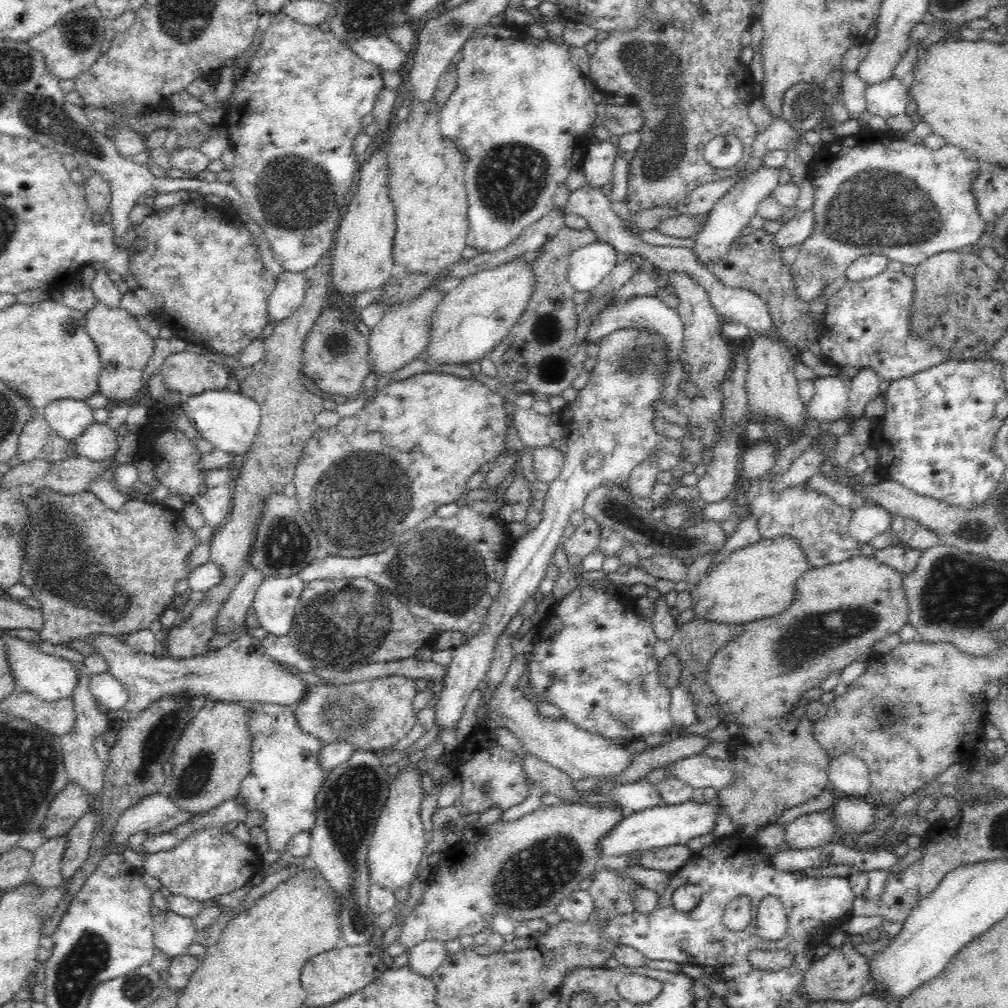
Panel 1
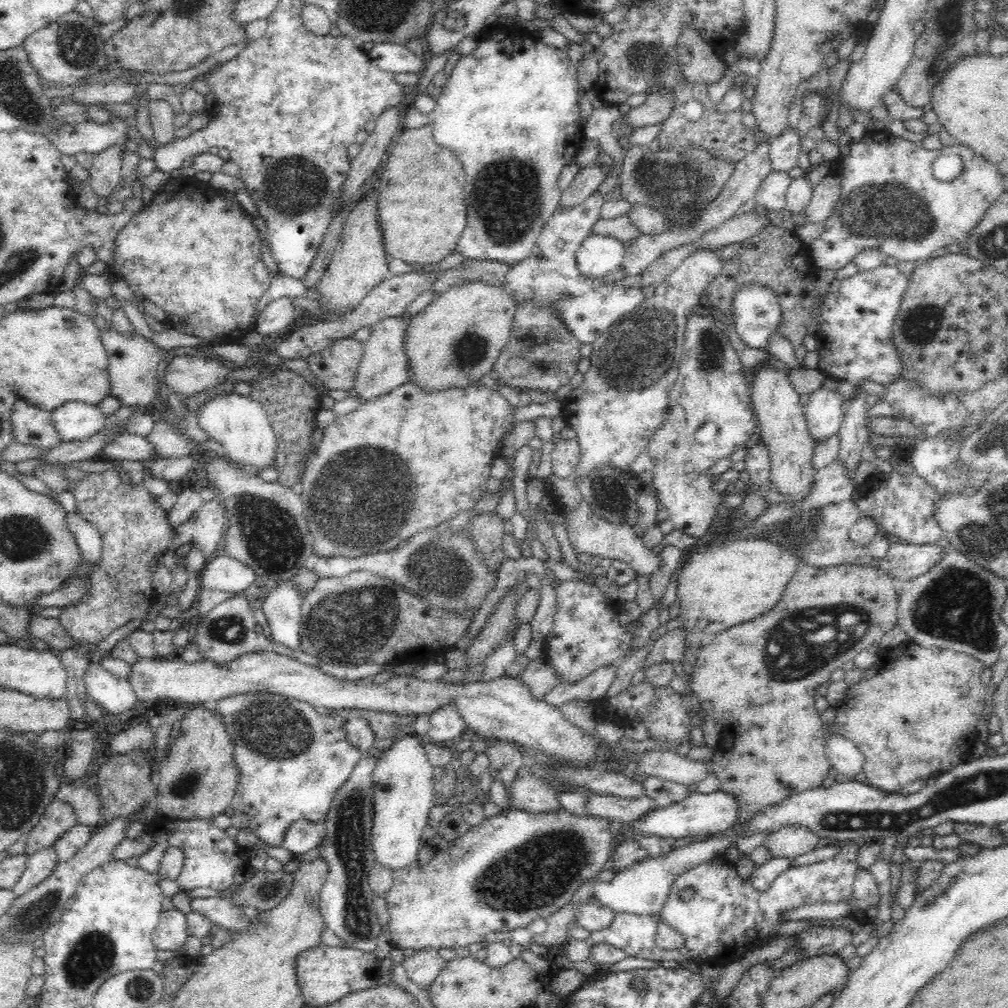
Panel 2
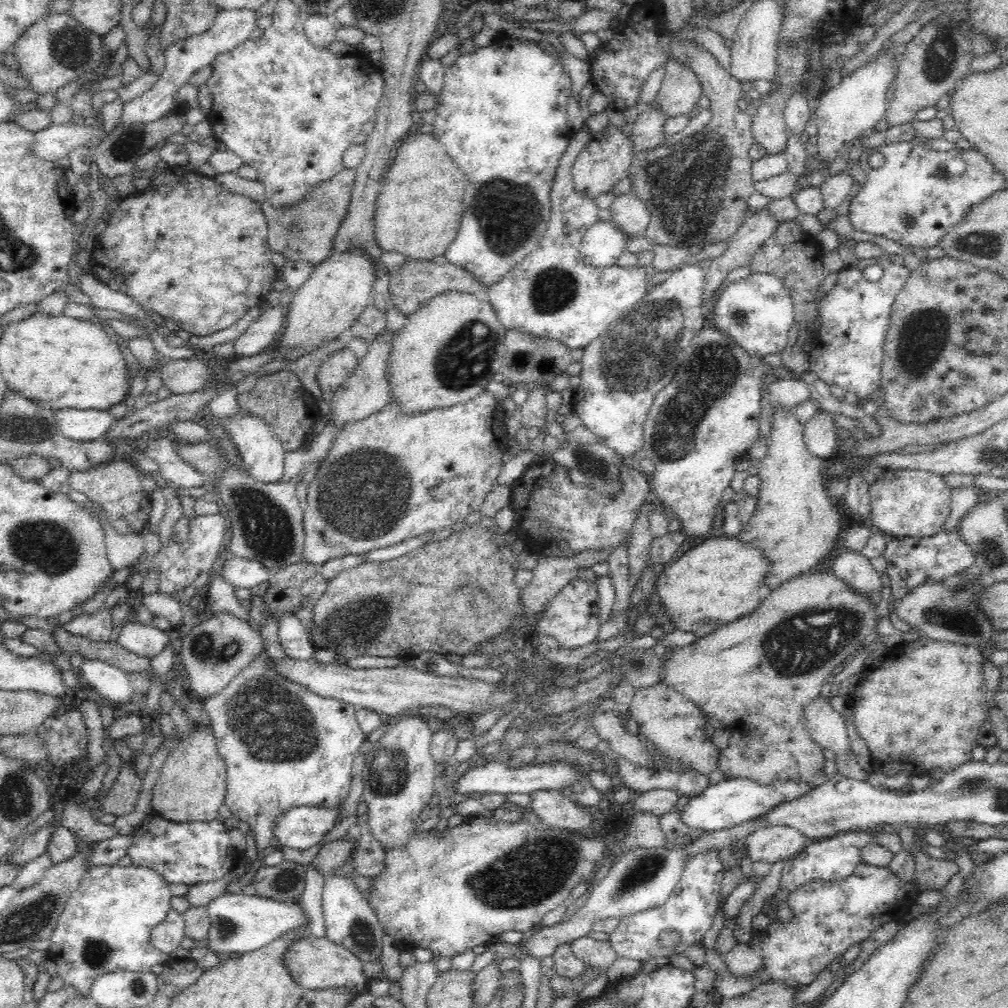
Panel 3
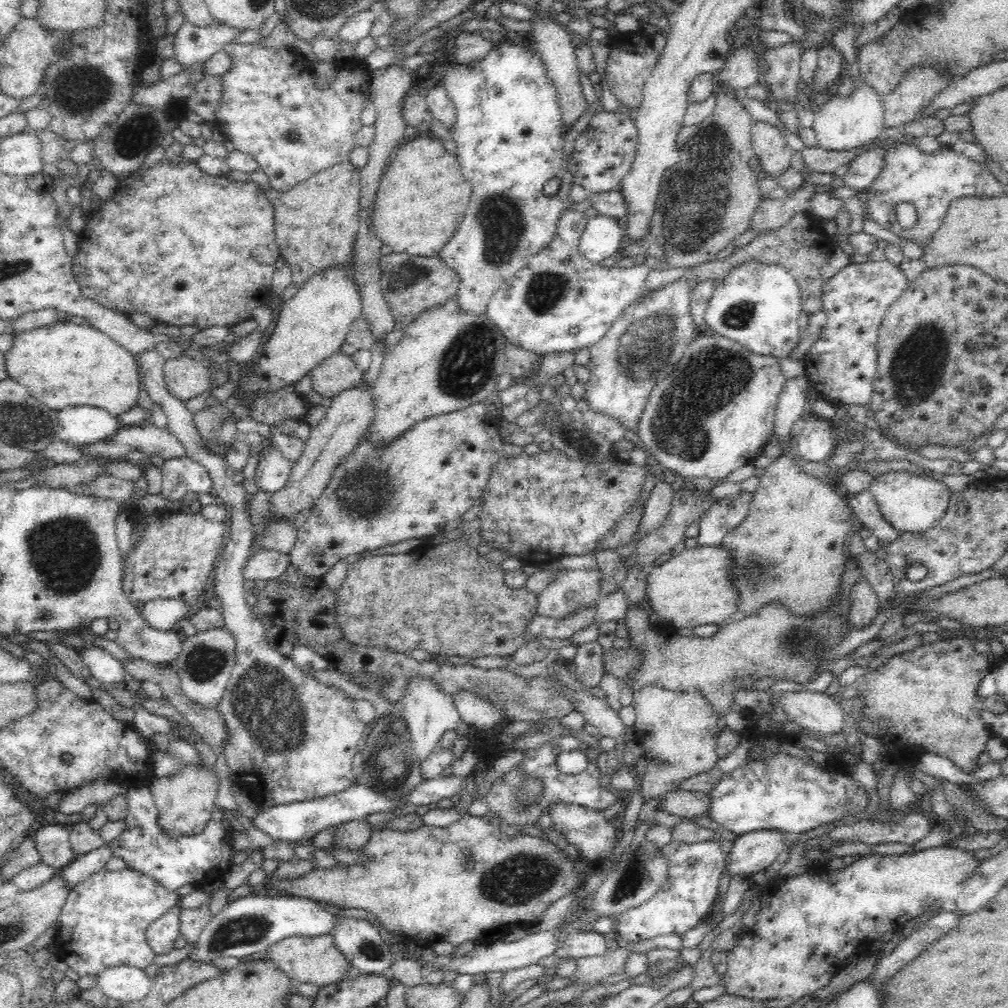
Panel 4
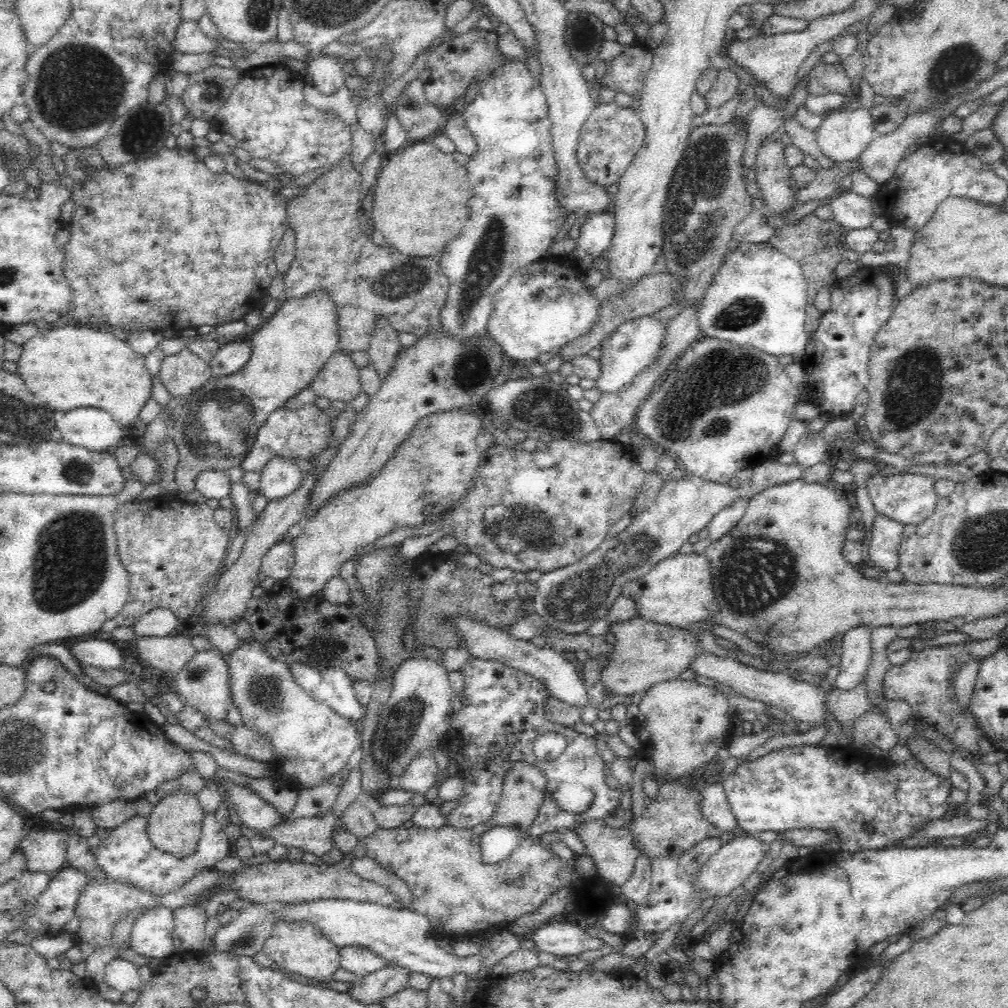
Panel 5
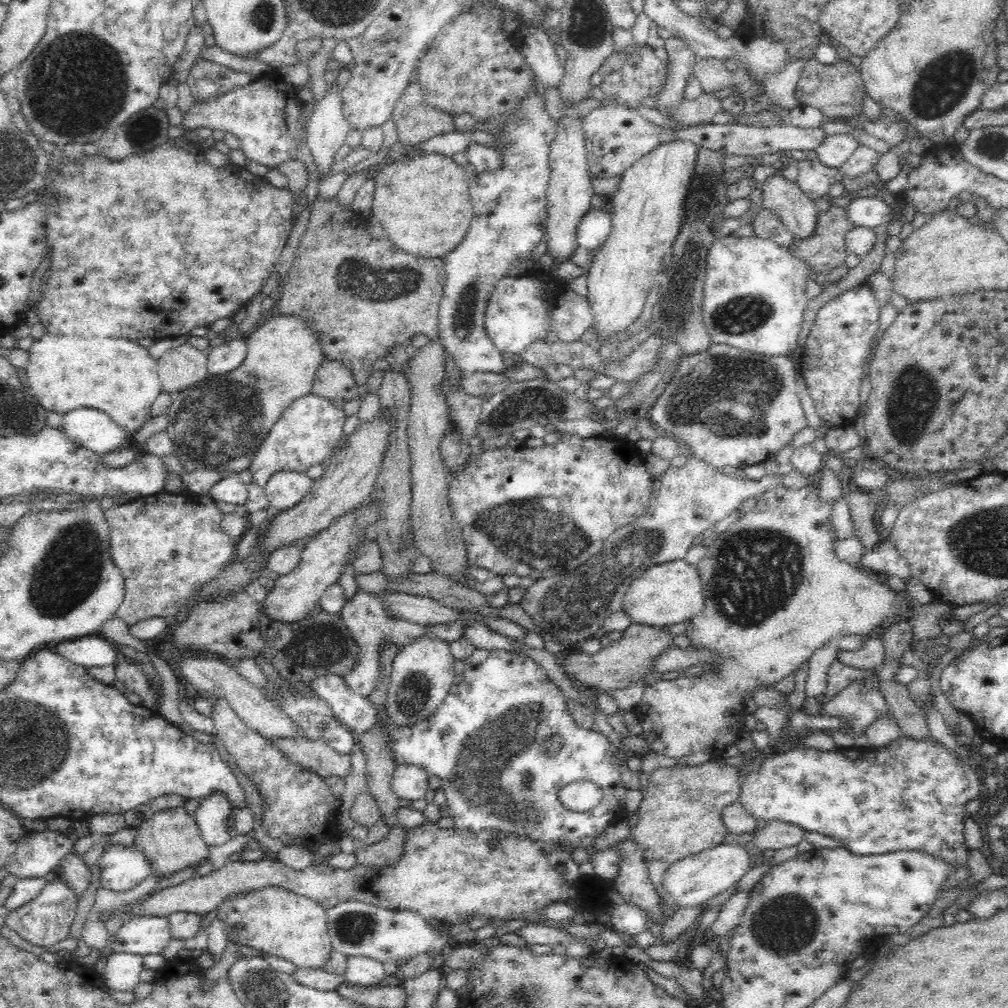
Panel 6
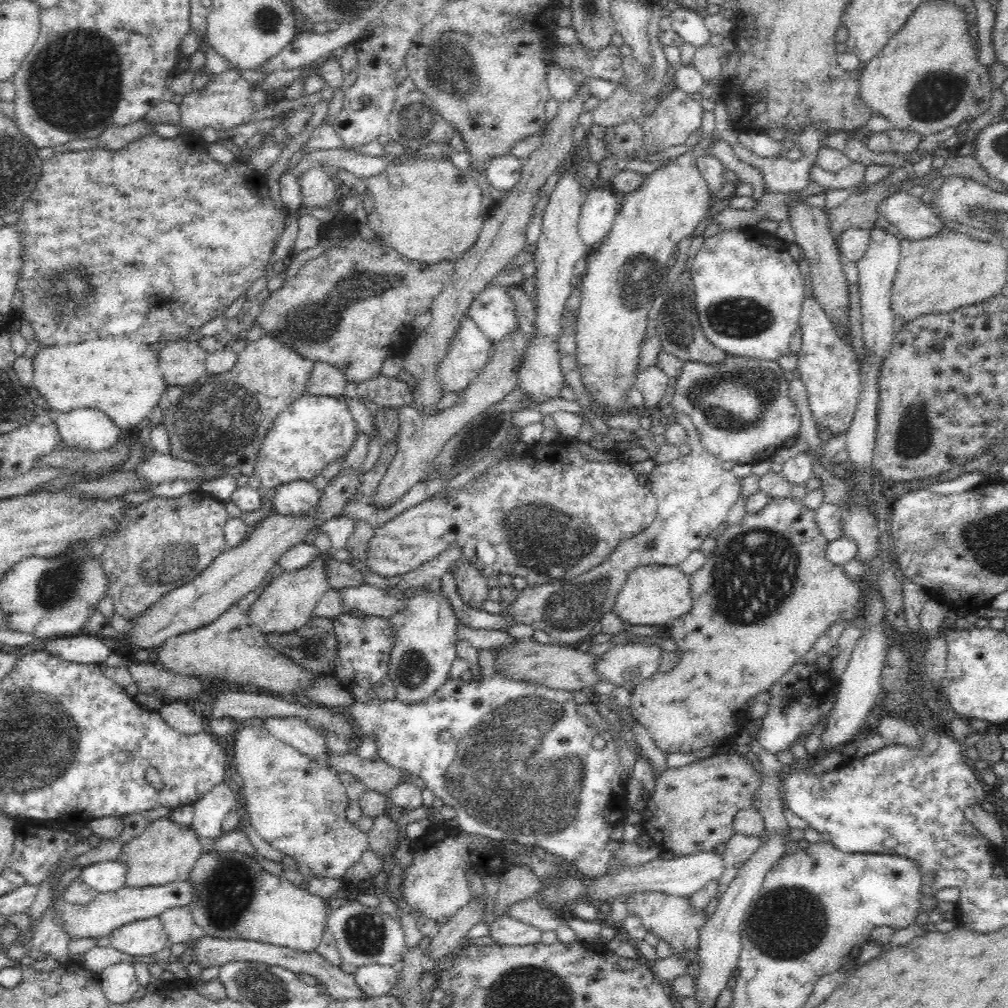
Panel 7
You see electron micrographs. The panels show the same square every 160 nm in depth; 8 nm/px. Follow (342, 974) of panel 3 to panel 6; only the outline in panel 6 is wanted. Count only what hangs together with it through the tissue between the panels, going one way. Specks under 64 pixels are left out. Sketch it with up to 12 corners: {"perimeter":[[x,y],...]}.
{"perimeter":[[274,886],[216,909],[232,941],[324,968],[326,909]]}

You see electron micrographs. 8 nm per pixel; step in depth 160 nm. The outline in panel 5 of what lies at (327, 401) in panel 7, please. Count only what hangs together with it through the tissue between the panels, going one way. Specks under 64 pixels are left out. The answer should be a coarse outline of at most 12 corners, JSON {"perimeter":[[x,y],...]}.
{"perimeter":[[310,403],[279,409],[253,436],[242,471],[273,457],[307,461],[332,437],[331,419]]}

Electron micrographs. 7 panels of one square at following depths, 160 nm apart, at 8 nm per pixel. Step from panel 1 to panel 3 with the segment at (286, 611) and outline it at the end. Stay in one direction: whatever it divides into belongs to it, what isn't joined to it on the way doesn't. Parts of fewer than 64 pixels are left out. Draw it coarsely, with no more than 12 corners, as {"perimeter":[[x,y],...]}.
{"perimeter":[[291,612],[278,618],[278,639],[285,654],[312,659],[303,622]]}

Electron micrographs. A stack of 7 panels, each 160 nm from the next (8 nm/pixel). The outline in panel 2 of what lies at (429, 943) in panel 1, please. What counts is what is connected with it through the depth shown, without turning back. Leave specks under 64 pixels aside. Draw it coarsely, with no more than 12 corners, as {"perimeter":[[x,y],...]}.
{"perimeter":[[424,947],[405,958],[409,979],[426,989],[445,961],[435,948]]}

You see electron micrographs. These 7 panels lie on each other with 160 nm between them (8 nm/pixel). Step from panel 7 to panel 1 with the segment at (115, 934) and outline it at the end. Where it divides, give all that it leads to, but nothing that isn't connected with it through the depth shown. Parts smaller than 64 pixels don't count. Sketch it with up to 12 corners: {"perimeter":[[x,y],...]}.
{"perimeter":[[168,909],[153,918],[155,948],[167,958],[194,943],[192,918]]}

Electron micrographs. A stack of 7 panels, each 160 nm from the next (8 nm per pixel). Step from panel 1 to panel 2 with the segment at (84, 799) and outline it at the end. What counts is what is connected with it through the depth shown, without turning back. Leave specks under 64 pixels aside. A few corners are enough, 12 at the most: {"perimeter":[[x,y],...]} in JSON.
{"perimeter":[[54,798],[26,835],[25,853],[48,848],[77,822]]}

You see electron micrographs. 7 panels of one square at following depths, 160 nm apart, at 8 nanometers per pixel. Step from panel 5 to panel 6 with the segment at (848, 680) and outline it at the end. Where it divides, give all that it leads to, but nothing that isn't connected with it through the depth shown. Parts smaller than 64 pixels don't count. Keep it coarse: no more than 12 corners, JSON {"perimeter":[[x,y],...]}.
{"perimeter":[[854,680],[824,704],[840,720],[838,748],[889,712],[878,689]]}

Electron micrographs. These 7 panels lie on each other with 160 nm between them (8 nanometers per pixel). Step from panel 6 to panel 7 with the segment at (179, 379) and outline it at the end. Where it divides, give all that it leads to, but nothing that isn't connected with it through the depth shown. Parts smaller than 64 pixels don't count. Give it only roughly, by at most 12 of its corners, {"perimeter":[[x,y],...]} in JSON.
{"perimeter":[[167,341],[158,353],[167,386],[206,373],[208,352],[196,341]]}

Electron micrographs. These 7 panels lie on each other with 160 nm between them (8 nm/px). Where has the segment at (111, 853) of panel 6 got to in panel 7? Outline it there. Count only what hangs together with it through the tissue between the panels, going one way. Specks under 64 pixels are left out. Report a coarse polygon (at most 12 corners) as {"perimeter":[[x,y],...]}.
{"perimeter":[[86,865],[79,877],[98,893],[124,888],[126,865]]}

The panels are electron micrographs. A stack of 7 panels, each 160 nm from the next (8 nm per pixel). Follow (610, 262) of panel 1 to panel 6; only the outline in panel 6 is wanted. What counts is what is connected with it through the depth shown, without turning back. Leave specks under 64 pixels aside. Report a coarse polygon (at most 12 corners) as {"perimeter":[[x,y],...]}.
{"perimeter":[[607,208],[588,212],[577,226],[578,246],[599,249],[612,230]]}

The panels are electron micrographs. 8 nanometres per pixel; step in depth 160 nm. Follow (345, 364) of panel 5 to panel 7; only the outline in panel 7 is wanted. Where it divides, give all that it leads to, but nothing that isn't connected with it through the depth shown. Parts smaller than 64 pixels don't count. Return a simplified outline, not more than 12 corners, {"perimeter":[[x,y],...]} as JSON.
{"perimeter":[[314,363],[306,390],[342,397],[345,374],[335,365]]}

